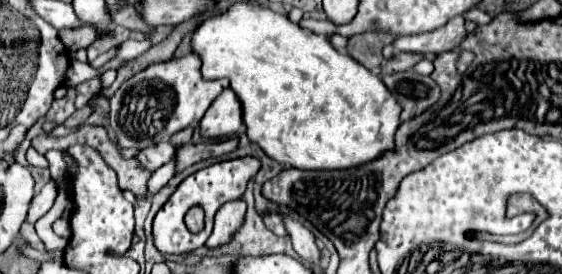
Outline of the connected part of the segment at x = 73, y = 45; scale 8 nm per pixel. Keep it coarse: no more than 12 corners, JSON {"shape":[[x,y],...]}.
{"shape":[[59,30],[67,50],[91,46],[99,30]]}

